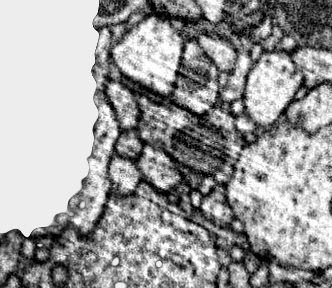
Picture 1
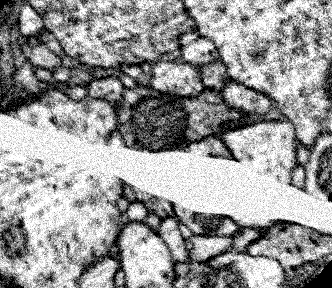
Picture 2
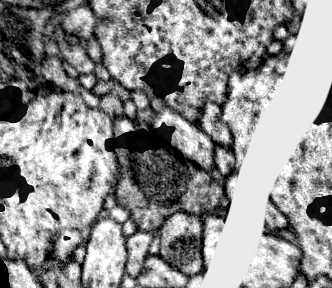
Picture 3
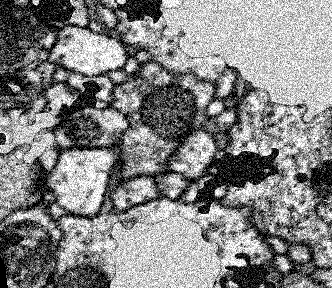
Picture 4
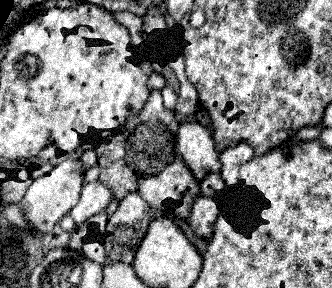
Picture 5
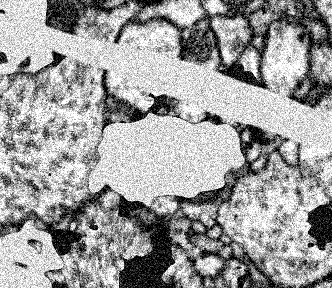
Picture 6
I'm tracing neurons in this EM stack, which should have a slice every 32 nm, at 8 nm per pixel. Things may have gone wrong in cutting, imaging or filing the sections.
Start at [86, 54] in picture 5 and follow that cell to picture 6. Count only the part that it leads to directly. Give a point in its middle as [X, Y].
[296, 222]

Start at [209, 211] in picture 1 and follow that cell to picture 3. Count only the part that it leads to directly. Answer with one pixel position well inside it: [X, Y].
[114, 107]

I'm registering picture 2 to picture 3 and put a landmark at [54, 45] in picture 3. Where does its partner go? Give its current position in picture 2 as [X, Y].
[21, 55]

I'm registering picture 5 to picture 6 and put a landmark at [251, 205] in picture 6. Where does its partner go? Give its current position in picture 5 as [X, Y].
[107, 103]

